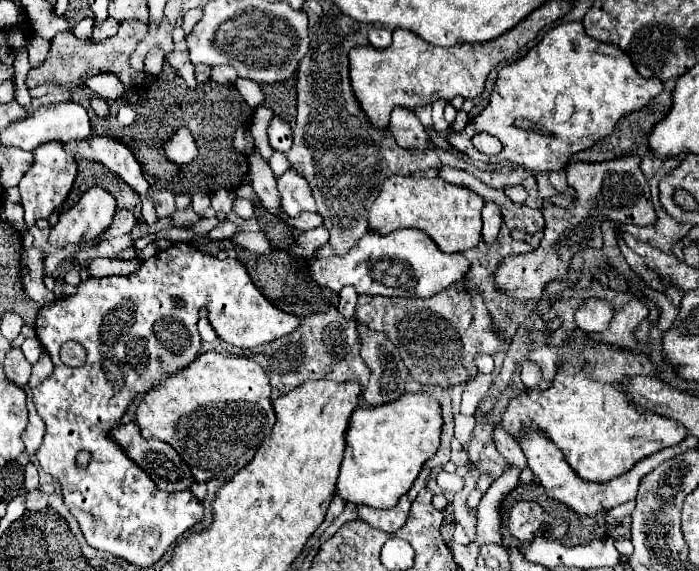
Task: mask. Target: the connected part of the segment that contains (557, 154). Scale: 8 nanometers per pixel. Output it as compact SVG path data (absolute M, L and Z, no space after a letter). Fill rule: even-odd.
M567 22L551 28L547 36L531 48L521 60L505 66L499 70L499 76L495 80L495 88L489 98L489 106L475 116L467 128L459 134L447 134L449 142L459 148L463 154L467 154L473 160L481 162L513 162L521 168L525 168L531 174L541 172L561 172L565 170L569 158L597 140L609 136L615 128L615 124L629 112L635 112L643 108L651 98L659 96L663 92L663 84L657 78L643 78L633 68L633 62L625 52L621 52L617 46L609 46L603 42L597 42L589 38L583 32L581 22ZM479 132L489 132L497 136L503 144L503 152L497 156L479 154L479 150L473 148L471 138Z

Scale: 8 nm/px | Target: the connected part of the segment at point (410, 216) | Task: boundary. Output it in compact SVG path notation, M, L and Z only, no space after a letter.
M393 176L387 178L383 190L371 206L369 228L381 234L399 228L419 228L425 230L443 252L463 252L475 248L481 242L481 210L485 200L469 188L443 182L441 178L413 178L413 176Z

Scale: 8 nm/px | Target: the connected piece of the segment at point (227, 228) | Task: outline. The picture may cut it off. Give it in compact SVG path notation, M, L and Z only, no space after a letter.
M225 220L225 222L219 222L211 232L209 232L209 238L213 238L213 240L225 240L225 238L231 238L233 234L235 234L235 224L231 224L229 220Z

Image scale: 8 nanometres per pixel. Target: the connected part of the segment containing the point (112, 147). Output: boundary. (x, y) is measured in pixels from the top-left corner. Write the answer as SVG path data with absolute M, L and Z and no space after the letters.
M95 136L89 140L69 142L64 145L66 152L87 160L97 160L127 182L141 196L147 194L147 180L143 176L141 164L137 162L133 150L115 136Z

